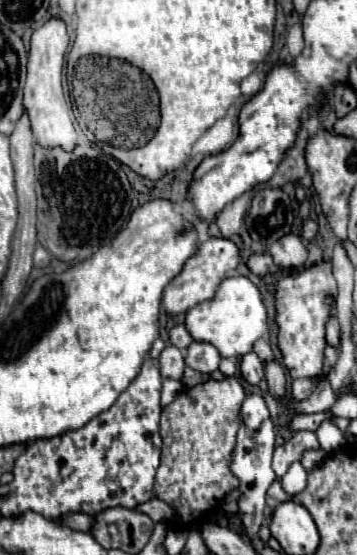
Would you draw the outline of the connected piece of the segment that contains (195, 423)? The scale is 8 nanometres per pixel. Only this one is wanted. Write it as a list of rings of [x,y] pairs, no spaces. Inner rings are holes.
[[[226,378],[224,382],[206,380],[202,384],[196,384],[194,388],[182,390],[178,398],[162,410],[162,456],[154,478],[154,496],[170,504],[180,522],[188,528],[200,528],[210,518],[210,514],[222,506],[222,498],[240,484],[240,480],[230,470],[230,458],[236,444],[236,432],[240,428],[240,406],[244,398],[246,392],[236,378]]]

